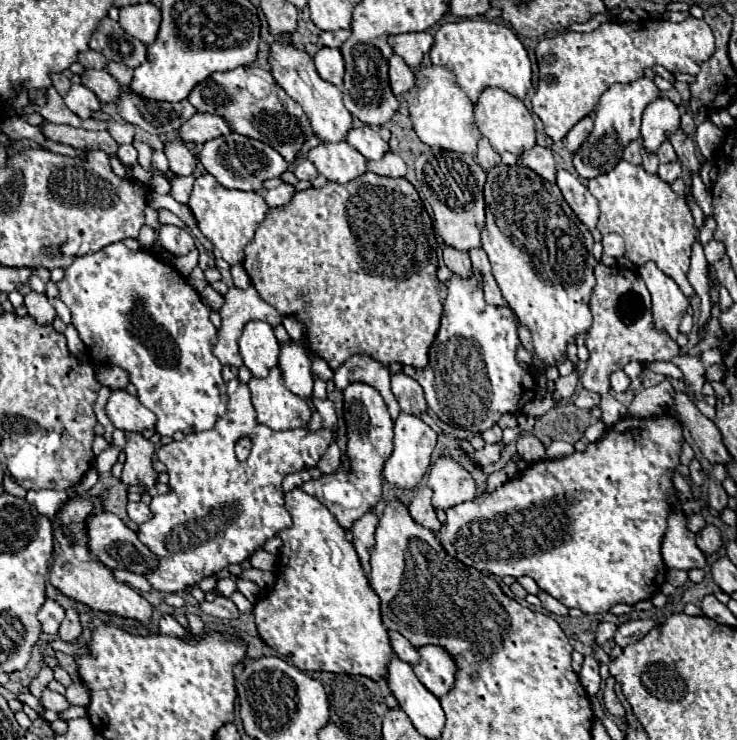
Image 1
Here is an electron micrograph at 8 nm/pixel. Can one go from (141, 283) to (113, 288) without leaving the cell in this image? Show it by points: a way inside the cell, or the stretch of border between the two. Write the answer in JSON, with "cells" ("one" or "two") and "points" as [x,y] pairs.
{"cells":"one","points":[[127,283]]}

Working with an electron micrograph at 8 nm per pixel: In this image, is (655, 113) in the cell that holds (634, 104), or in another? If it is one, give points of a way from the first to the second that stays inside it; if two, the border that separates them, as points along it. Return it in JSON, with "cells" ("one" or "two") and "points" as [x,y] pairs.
{"cells":"two","points":[[640,138],[640,128],[642,123],[643,111],[647,108],[647,105],[650,105],[653,101],[656,101],[660,98]]}

